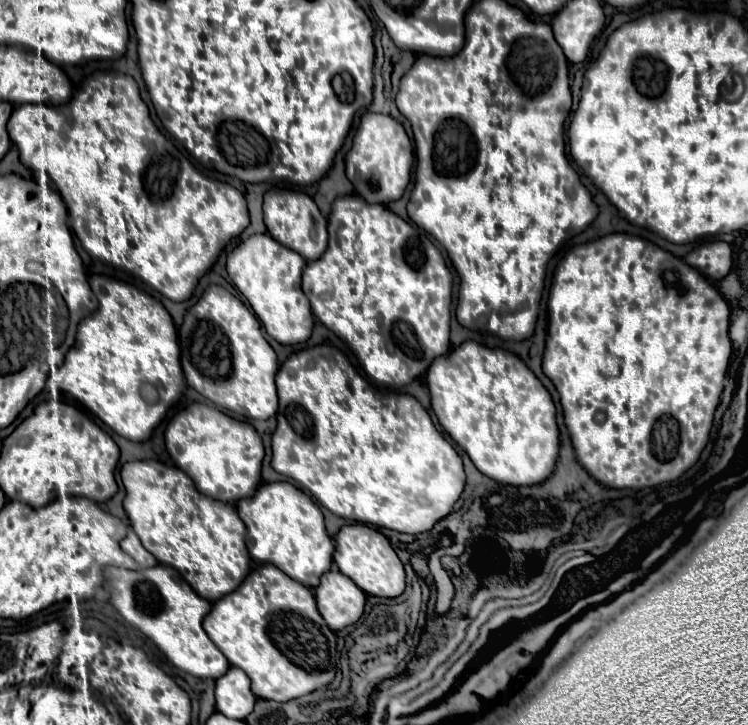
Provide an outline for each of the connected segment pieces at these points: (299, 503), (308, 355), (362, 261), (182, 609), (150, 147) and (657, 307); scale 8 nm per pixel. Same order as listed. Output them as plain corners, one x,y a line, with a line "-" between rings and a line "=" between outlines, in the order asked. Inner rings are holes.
283,481
261,485
253,497
245,497
237,503
237,513
247,527
245,541
255,561
271,563
291,579
311,589
315,589
321,575
331,569
333,541
325,531
323,513
309,495
291,483
=
331,345
311,347
311,349
291,355
281,365
275,381
277,381
277,391
279,391
279,413
277,413
277,431
273,433
273,461
271,461
271,465
277,473
281,473
281,475
293,479
297,485
301,485
303,491
309,491
309,495
313,495
333,515
343,517
343,519
351,519
357,523
365,523
369,527
385,527
391,531
417,535
417,533
431,531
437,521
441,521
443,517
447,517
453,511
455,501
459,499
459,495
465,489
463,461
455,453
455,449
443,439
443,435
435,429
429,413
419,405
417,399
413,399
411,395
393,393
393,391
387,391
387,397
383,393
377,393
377,389
355,371
351,361
339,349
335,349
=
347,195
347,197
339,197
333,203
333,211
329,215
329,247
323,253
321,259
317,261
309,261
303,273
303,293
307,295
313,315
329,329
333,331
341,341
345,341
349,345
349,349
353,351
353,355
357,357
357,361
361,363
363,371
377,383
385,383
385,385
393,385
393,387
405,387
409,385
413,379
421,377
423,373
427,373
429,365
449,353
451,343
449,343
449,335
451,335
451,297
453,297
453,275
449,273
439,249
431,243
431,239
425,233
419,233
417,229
413,229
407,221
403,221
399,215
395,215
393,211
389,211
383,205
369,205
367,201
361,201
361,197
357,195
=
165,565
139,571
113,567
105,569
105,575
105,591
109,593
111,605
115,605
131,625
145,633
175,667
201,679
219,679
227,673
227,657
215,647
201,625
203,617
211,609
211,603
203,597
197,597
197,593
189,589
189,583
175,569
169,569
=
95,72
94,74
85,78
81,87
75,91
75,95
63,104
63,107
49,107
49,105
19,105
15,111
13,111
13,117
9,119
9,135
13,137
13,143
17,145
19,149
19,155
21,155
21,163
27,167
27,165
33,165
37,163
39,167
45,169
45,173
51,177
51,181
55,183
57,191
61,193
63,201
68,209
68,223
75,231
75,235
79,237
81,245
85,247
85,251
91,255
91,257
97,257
99,261
107,261
111,263
113,267
119,267
119,269
125,269
129,273
133,273
135,277
143,279
149,287
153,287
155,291
159,291
161,295
165,295
167,299
171,301
187,301
199,281
199,277
203,273
207,273
213,263
217,261
219,253
223,251
223,247
239,237
247,227
249,227
249,213
247,213
247,205
245,205
245,199
243,195
227,185
227,183
219,183
219,181
213,181
199,172
185,155
181,155
171,141
167,141
159,131
157,127
153,125
151,117
149,117
149,109
147,105
143,103
141,95
139,95
139,89
137,89
137,83
127,77
127,75
119,75
119,73
108,72
=
613,233
613,235
601,237
593,243
585,243
585,245
579,245
579,247
571,249
571,253
567,253
567,257
557,267
555,283
553,283
553,289
551,289
551,295
549,295
549,329
545,343
545,353
543,353
543,371
553,381
559,395
563,395
561,403
563,403
565,423
567,423
567,429
571,433
571,441
573,441
577,459
581,461
581,465
585,465
589,475
593,479
597,479
599,483
607,485
607,487
613,487
613,489
645,489
645,487
653,487
653,485
659,485
659,483
665,483
665,481
675,481
689,467
693,467
695,461
699,459
701,451
705,449
707,441
709,441
709,431
711,431
711,425
713,425
715,409
717,409
719,399
721,399
729,357
731,357
729,305
725,303
721,293
713,285
709,285
709,281
705,277
701,277
701,273
697,273
697,269
685,265
683,261
679,261
671,253
659,249
657,245
653,245
649,241
643,241
639,237
-
661,415
673,415
669,419
676,419
678,422
673,425
677,431
671,433
671,429
669,429
669,435
665,439
651,433
651,431
655,431
655,425
657,425
655,421
-
677,439
679,439
677,455
672,456
674,458
668,461
659,460
655,455
655,447
659,447
659,443
663,443
663,445
667,443
669,447
675,447

